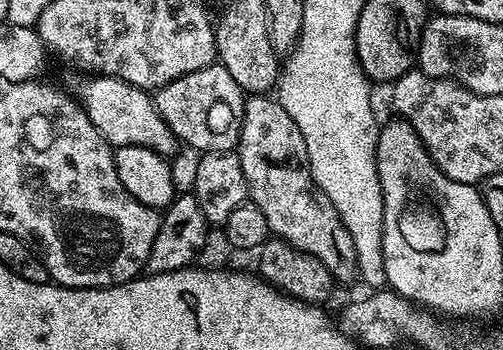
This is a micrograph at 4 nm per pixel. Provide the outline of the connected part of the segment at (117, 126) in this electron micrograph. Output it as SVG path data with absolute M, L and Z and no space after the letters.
M96 74L94 77L87 77L80 85L77 98L89 121L93 121L99 134L112 148L141 145L153 149L158 155L168 157L174 156L175 150L180 150L179 140L171 132L169 125L165 125L161 113L157 113L154 98L144 88L135 87L113 75Z

